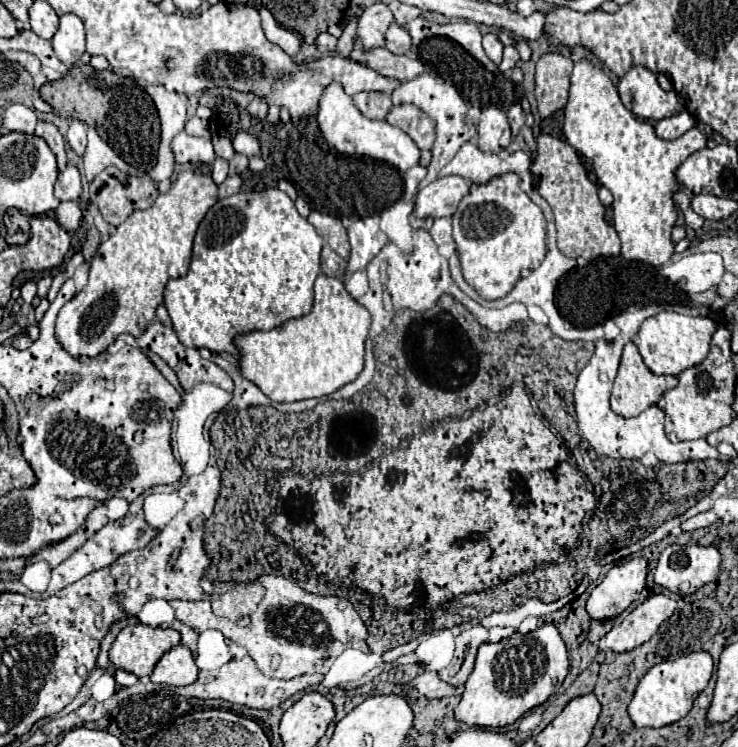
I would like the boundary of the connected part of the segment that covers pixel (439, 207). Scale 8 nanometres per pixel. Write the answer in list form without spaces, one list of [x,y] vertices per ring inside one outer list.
[[[462,176],[438,178],[426,188],[418,190],[414,200],[414,216],[416,218],[452,216],[460,200],[468,194],[468,190],[470,184]]]

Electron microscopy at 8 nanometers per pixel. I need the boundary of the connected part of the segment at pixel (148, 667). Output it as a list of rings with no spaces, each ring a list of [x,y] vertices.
[[[144,624],[126,626],[110,648],[110,662],[138,678],[150,676],[162,654],[178,644],[180,632],[172,628],[152,628]]]

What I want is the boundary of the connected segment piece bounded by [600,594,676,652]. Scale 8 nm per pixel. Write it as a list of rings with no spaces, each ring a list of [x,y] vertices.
[[[654,594],[640,606],[636,606],[630,614],[626,614],[620,622],[612,626],[612,630],[600,640],[600,650],[612,652],[628,652],[648,642],[660,624],[668,620],[676,610],[676,602],[668,596]]]

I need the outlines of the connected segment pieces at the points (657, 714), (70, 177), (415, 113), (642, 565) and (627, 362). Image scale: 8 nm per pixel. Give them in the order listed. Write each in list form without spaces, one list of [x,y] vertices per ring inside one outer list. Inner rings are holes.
[[[702,650],[652,666],[644,674],[644,678],[638,682],[634,698],[628,706],[632,722],[638,728],[662,728],[662,726],[678,722],[690,712],[696,696],[708,686],[712,678],[712,670],[714,670],[712,656]]]
[[[68,164],[64,172],[60,172],[58,182],[54,186],[54,194],[58,200],[78,200],[82,194],[82,182],[80,182],[80,172],[76,166]]]
[[[414,104],[394,106],[392,112],[388,114],[386,122],[404,130],[418,144],[420,150],[430,150],[432,148],[434,138],[436,138],[436,124],[418,106],[414,106]]]
[[[640,556],[614,566],[606,578],[592,590],[586,612],[592,620],[608,620],[622,614],[632,602],[638,600],[646,586],[648,562]]]
[[[628,342],[624,346],[624,354],[622,354],[622,360],[620,360],[620,368],[618,368],[618,376],[616,376],[616,382],[614,382],[614,390],[612,390],[612,398],[610,398],[610,404],[612,404],[612,410],[624,418],[632,418],[632,416],[638,416],[640,412],[644,412],[646,408],[658,404],[658,400],[664,396],[666,390],[678,386],[678,378],[676,376],[656,376],[652,374],[646,364],[642,362],[642,356],[636,348],[634,342]]]

